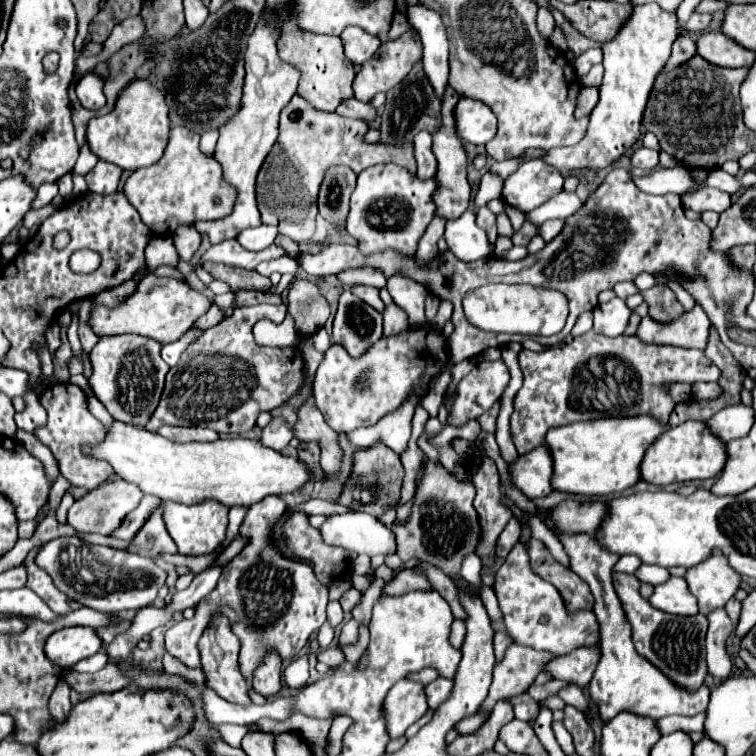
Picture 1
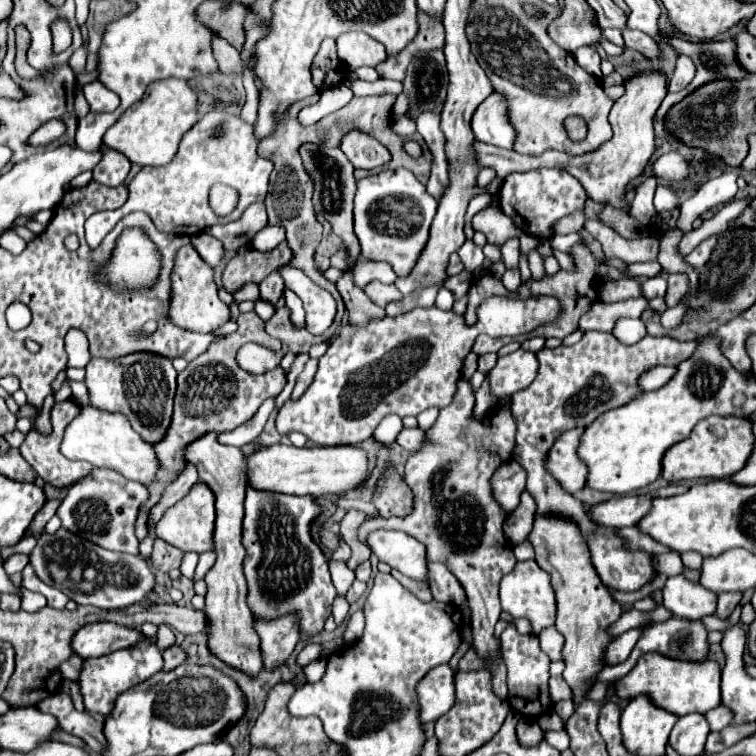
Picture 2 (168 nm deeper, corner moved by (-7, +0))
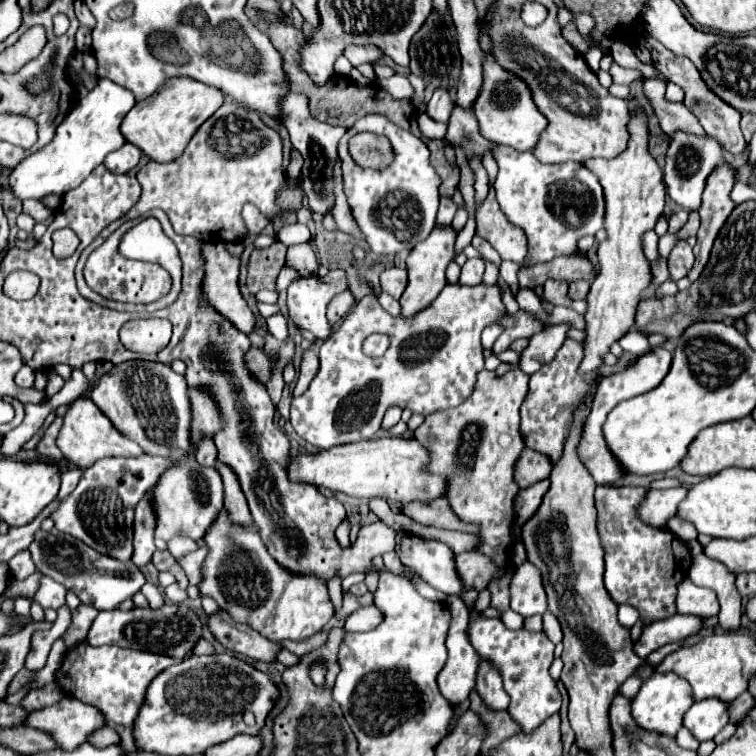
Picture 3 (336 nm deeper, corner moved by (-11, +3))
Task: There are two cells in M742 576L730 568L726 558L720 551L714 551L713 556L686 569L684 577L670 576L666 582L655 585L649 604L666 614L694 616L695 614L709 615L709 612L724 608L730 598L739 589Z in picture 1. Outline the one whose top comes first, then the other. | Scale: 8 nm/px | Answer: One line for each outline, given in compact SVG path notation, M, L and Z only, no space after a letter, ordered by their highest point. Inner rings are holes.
M714 551L709 559L686 569L684 576L689 592L697 599L699 613L705 616L725 607L739 589L741 579L720 551Z
M670 576L666 582L655 585L648 601L666 614L694 616L699 613L697 599L689 592L684 577Z

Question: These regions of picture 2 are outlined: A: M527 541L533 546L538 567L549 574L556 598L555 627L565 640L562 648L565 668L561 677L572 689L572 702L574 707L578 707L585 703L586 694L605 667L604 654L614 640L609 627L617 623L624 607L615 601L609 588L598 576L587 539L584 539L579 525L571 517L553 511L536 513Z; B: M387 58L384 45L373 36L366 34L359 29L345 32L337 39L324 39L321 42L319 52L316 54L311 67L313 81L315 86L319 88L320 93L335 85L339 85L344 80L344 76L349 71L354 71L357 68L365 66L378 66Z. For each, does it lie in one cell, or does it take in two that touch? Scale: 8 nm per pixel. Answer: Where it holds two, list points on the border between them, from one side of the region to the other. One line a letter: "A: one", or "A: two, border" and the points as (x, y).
A: one
B: two, border (335, 39), (337, 58), (348, 71)

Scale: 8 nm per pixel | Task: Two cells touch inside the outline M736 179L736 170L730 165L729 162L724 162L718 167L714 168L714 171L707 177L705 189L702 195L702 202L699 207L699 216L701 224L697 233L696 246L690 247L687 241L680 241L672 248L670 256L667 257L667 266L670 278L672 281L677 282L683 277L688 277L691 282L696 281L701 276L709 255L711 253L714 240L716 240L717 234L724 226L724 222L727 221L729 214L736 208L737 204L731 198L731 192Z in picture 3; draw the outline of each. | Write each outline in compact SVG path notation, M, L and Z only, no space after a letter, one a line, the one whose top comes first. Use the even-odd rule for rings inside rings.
M724 162L707 177L702 202L699 207L701 224L697 233L697 243L693 248L695 263L687 274L691 282L701 276L714 240L727 221L729 214L737 204L731 198L731 192L736 179L736 170L729 162Z
M680 241L672 248L670 256L667 257L667 266L670 278L677 282L686 277L688 272L692 270L695 263L693 247L690 247L687 241Z

